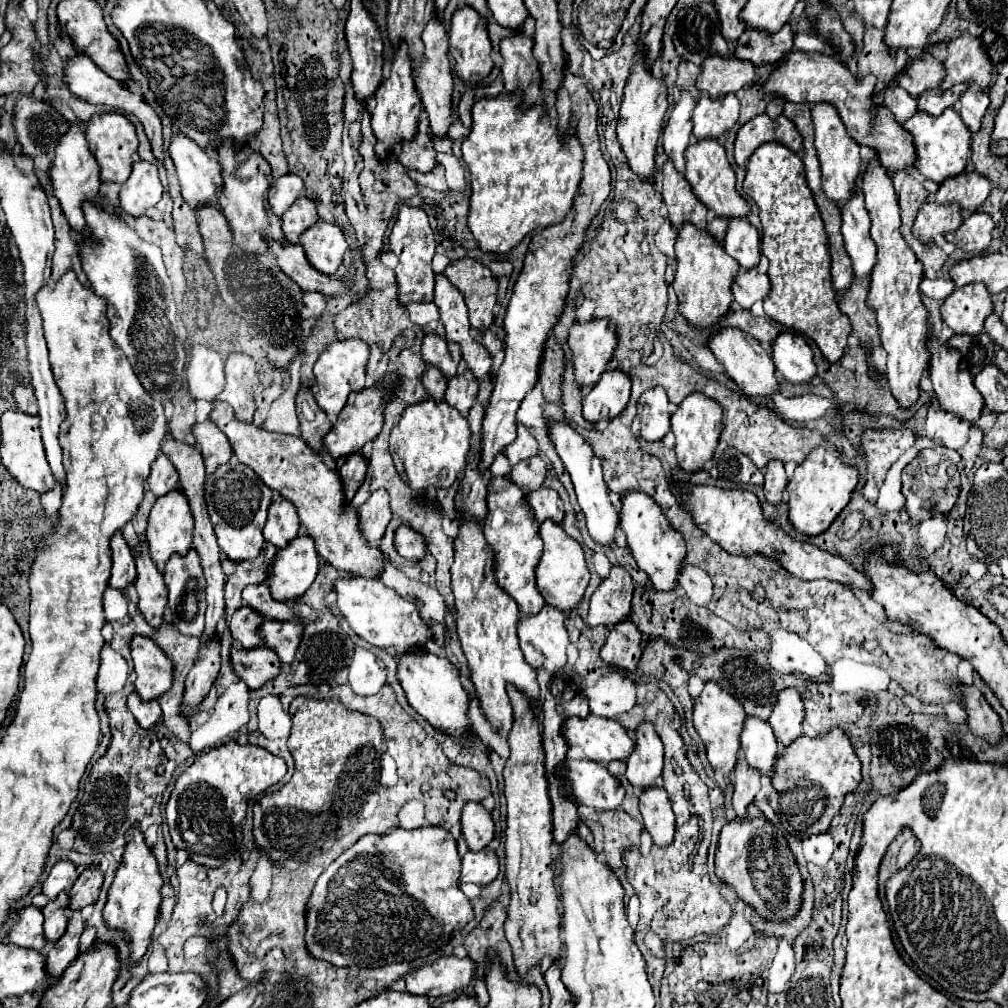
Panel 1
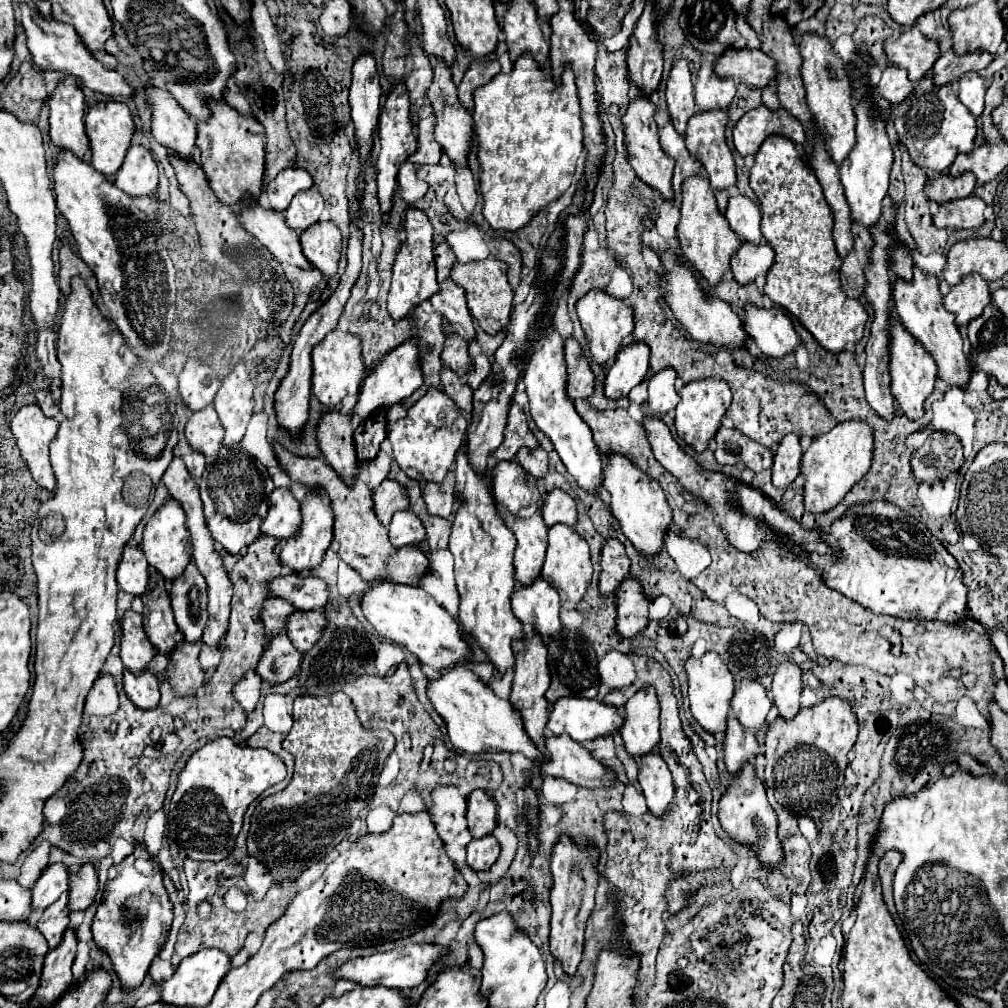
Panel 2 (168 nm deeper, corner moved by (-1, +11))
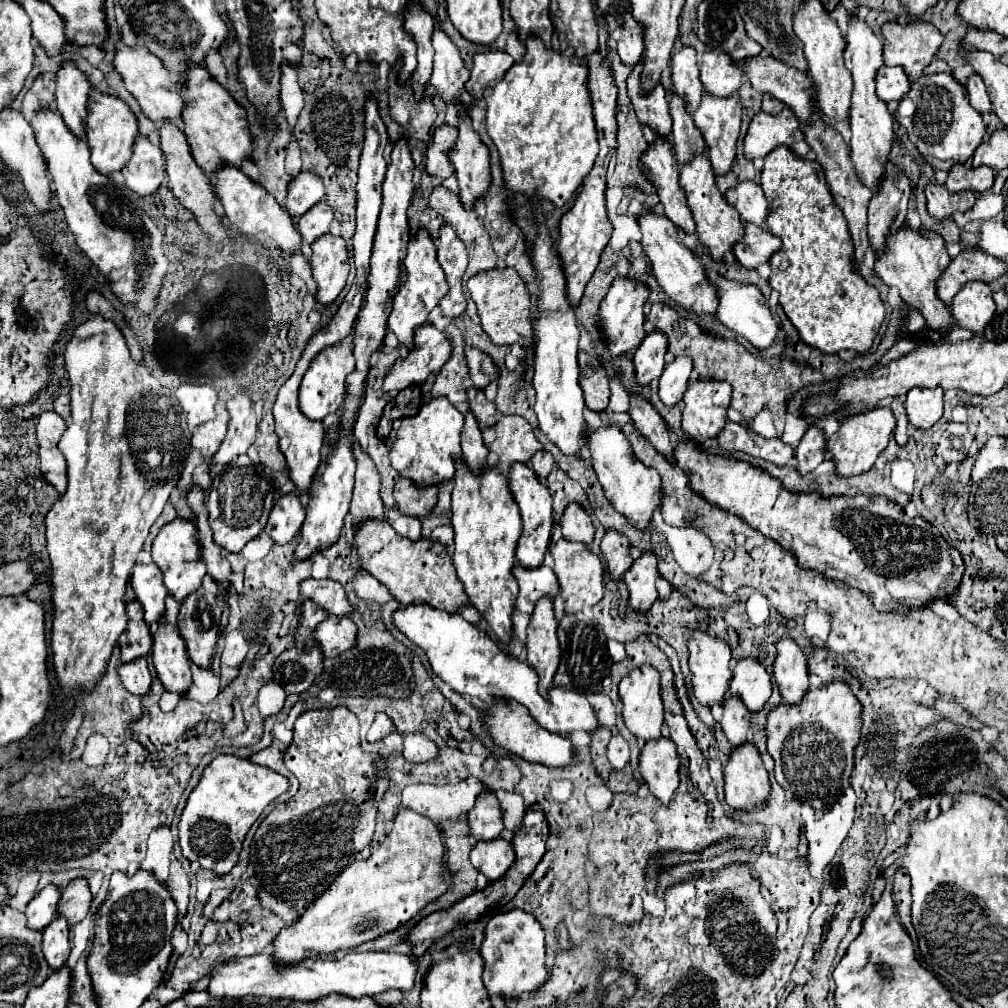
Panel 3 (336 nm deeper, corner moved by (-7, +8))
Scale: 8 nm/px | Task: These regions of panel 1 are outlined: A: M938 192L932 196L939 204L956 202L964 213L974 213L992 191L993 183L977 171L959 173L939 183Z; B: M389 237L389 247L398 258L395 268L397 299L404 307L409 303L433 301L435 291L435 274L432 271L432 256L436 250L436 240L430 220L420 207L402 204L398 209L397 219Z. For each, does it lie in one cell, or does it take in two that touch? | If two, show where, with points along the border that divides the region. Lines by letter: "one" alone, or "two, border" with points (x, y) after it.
A: one
B: one

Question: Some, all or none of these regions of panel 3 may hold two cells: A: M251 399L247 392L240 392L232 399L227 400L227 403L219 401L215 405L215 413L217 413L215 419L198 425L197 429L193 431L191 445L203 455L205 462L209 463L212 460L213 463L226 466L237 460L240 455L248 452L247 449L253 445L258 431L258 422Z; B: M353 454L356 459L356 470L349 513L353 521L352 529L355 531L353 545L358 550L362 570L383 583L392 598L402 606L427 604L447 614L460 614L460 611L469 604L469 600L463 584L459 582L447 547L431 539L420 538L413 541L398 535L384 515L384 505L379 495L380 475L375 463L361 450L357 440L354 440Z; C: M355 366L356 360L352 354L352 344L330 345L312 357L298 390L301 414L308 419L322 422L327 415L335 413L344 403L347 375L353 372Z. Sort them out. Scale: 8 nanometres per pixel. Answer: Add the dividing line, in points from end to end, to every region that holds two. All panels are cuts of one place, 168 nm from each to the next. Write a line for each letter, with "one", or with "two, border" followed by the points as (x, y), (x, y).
A: two, border (226, 403), (225, 407), (229, 415), (227, 428), (212, 459)
B: two, border (385, 520), (364, 521), (355, 532)
C: one

